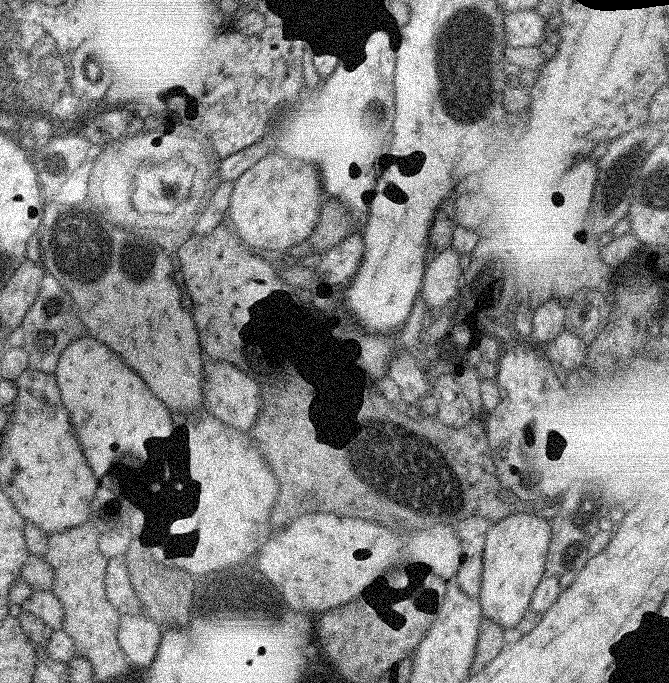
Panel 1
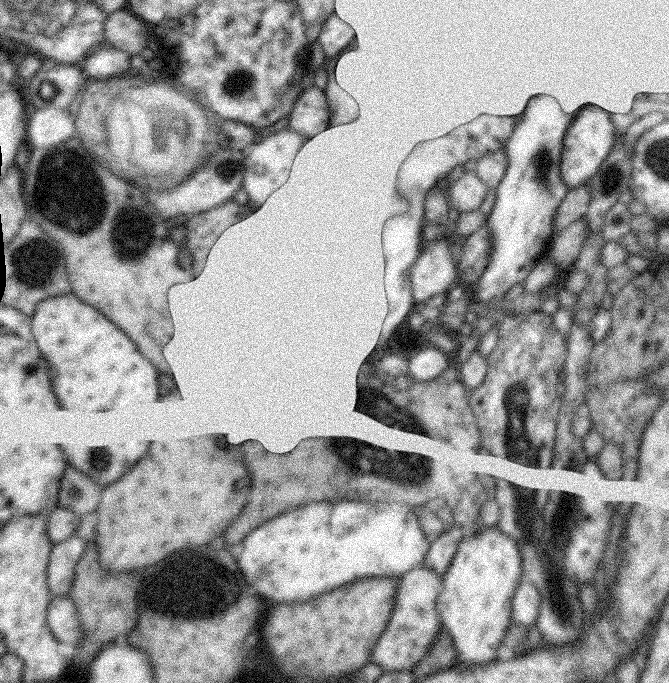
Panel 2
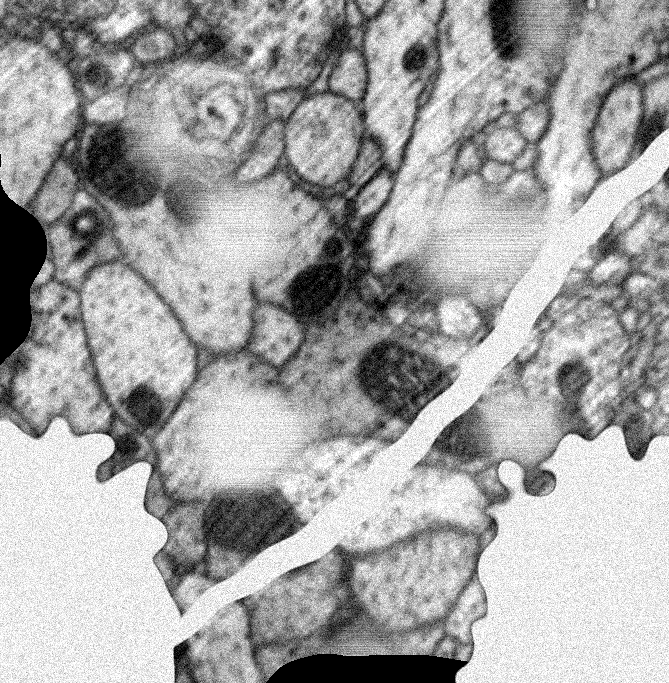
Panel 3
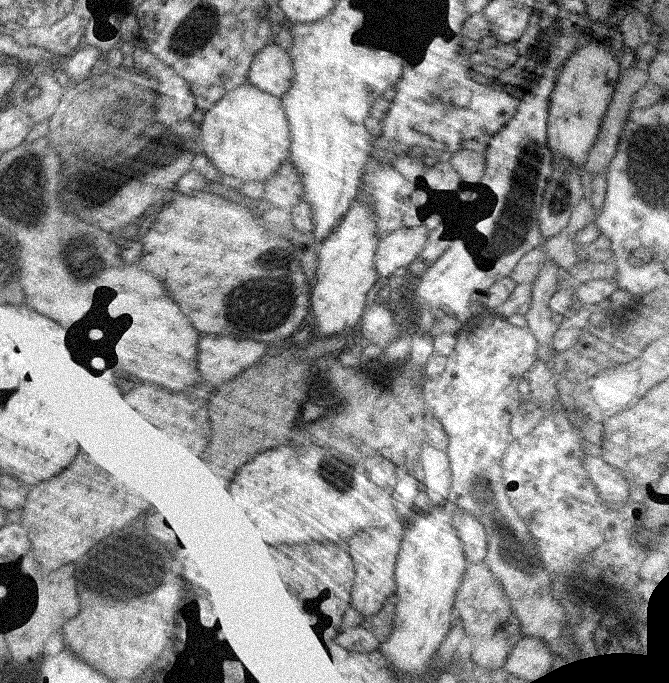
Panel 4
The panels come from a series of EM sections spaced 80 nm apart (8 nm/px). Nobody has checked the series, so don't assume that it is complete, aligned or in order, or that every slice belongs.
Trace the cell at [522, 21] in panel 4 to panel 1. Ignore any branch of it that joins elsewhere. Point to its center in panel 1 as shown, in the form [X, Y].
[524, 27]

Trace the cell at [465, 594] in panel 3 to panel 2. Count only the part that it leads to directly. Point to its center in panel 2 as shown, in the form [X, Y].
[414, 621]

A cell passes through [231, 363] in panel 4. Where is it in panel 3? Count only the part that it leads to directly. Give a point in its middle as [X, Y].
[274, 336]

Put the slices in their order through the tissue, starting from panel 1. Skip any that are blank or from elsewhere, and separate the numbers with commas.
1, 3, 2, 4

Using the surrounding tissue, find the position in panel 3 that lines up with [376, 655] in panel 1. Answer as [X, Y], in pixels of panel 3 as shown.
[414, 598]

